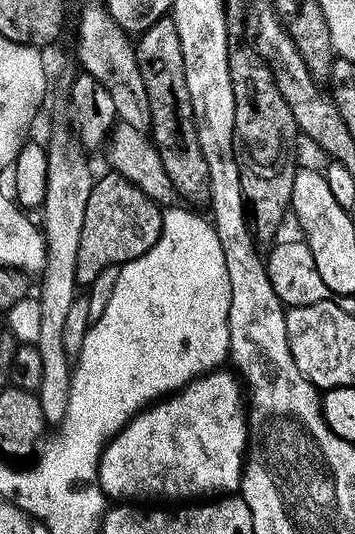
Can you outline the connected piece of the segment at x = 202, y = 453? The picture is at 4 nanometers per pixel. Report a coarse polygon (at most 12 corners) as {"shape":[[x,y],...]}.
{"shape":[[221,367],[104,446],[108,499],[232,495],[246,393]]}

